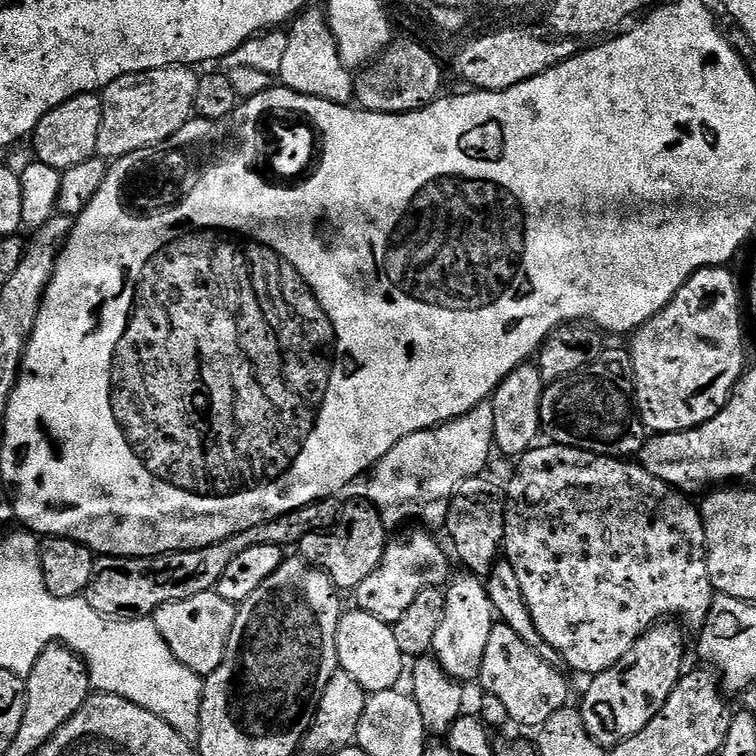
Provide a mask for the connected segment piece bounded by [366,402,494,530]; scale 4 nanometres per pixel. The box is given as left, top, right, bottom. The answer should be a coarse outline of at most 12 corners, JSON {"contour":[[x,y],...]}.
{"contour":[[485,402],[399,440],[366,499],[389,530],[443,529],[454,490],[494,456]]}

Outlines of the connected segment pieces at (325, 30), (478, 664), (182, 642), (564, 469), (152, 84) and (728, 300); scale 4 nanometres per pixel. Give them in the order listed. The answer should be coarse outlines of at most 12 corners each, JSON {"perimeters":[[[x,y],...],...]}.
{"perimeters":[[[327,15],[291,21],[279,83],[351,105],[356,81]],[[485,581],[447,585],[432,652],[454,679],[475,681],[498,617]],[[215,590],[158,606],[166,646],[206,678],[226,654],[237,605]],[[545,443],[506,484],[538,634],[605,672],[714,589],[699,507]],[[173,66],[102,89],[96,155],[167,145],[193,119],[198,76]],[[700,268],[631,333],[649,433],[723,410],[746,371],[742,288]]]}

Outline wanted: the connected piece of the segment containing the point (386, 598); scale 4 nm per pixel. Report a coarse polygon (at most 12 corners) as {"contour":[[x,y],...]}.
{"contour":[[431,531],[389,539],[355,607],[394,625],[422,590],[449,583]]}

